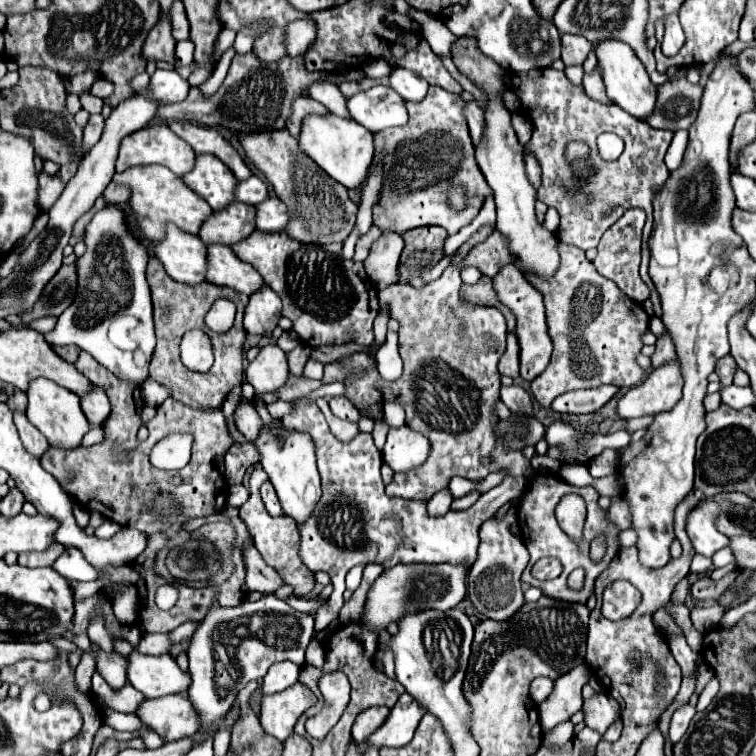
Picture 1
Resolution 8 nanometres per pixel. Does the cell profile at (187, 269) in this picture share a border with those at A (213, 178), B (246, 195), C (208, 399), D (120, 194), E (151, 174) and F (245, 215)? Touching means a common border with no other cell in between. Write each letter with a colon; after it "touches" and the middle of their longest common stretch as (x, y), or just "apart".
A: apart
B: apart
C: touches (171, 276)
D: apart
E: touches (179, 229)
F: touches (201, 240)

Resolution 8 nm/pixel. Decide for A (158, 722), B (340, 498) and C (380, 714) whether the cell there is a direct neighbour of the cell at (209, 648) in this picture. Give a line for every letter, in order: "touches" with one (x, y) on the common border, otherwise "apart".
A: touches (195, 709)
B: touches (313, 625)
C: apart

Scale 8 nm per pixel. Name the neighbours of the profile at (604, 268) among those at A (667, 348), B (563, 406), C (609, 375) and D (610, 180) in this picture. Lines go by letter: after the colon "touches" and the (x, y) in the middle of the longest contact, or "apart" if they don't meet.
A: apart
B: apart
C: touches (600, 273)
D: touches (623, 214)

